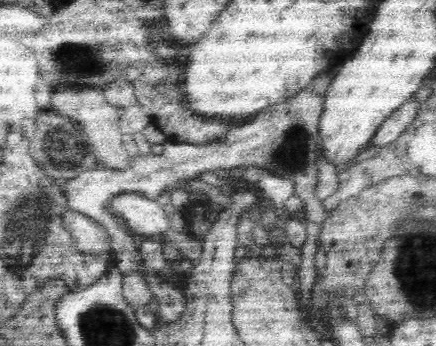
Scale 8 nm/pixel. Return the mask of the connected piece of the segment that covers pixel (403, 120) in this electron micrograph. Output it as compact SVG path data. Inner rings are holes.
M411 98L403 106L400 106L389 118L384 119L383 124L379 126L378 132L371 138L364 149L373 147L384 147L386 144L396 142L397 138L408 128L413 122L417 110L419 110L420 102Z

